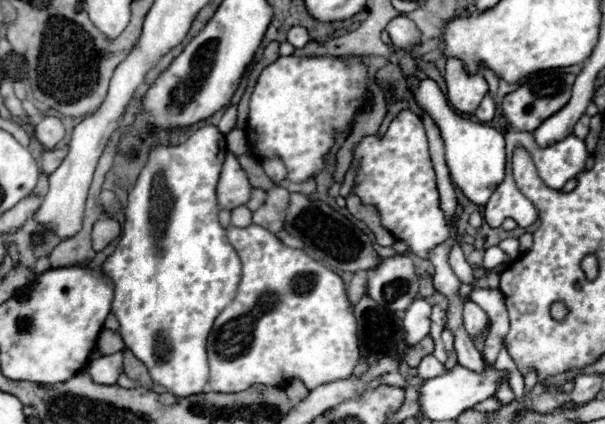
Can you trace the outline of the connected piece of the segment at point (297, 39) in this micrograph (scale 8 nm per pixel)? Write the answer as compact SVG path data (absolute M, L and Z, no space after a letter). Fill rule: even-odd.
M294 26L294 28L290 28L290 32L288 32L288 42L294 46L294 48L302 48L304 44L308 44L312 38L310 38L310 34L308 34L308 30L304 28L304 26Z

